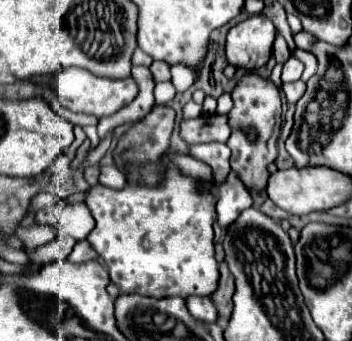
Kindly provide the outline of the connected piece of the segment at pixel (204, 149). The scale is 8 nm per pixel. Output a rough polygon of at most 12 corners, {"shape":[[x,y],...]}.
{"shape":[[197,144],[191,154],[207,162],[217,184],[229,174],[227,144]]}

